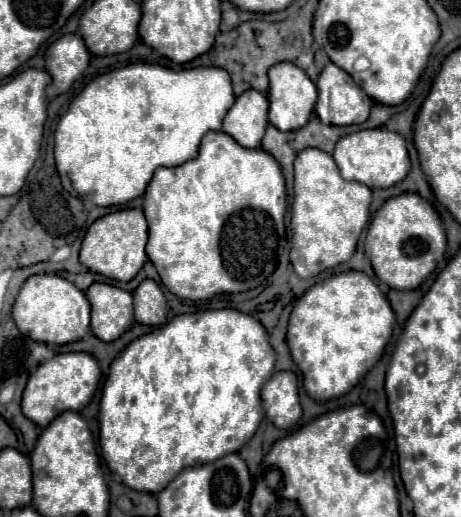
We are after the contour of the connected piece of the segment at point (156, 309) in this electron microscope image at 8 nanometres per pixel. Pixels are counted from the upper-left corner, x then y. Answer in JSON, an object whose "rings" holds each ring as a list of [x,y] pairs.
{"rings":[[[153,279],[141,281],[133,293],[135,319],[143,325],[163,325],[167,321],[167,299]]]}

